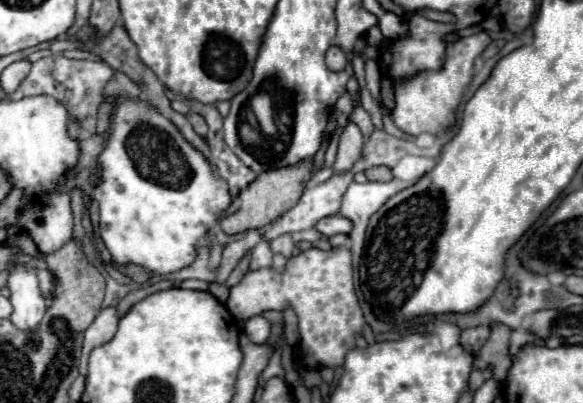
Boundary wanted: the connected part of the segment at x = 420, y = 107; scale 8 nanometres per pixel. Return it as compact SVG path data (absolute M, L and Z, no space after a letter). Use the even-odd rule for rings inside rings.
M486 32L458 38L456 42L446 44L446 54L440 70L422 70L410 78L396 80L396 88L394 88L396 108L392 112L394 124L410 136L418 136L422 132L438 134L446 130L454 122L454 114L460 104L464 88L472 80L474 58L480 56L488 44L490 44L490 36Z

